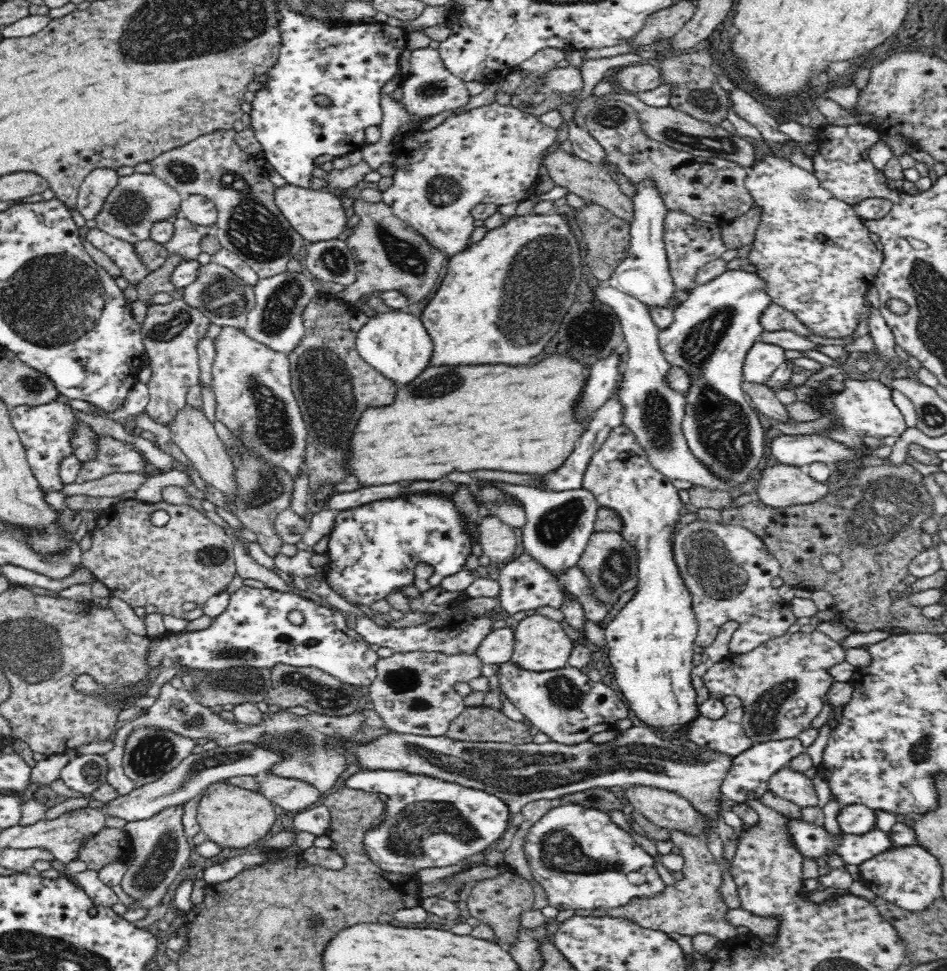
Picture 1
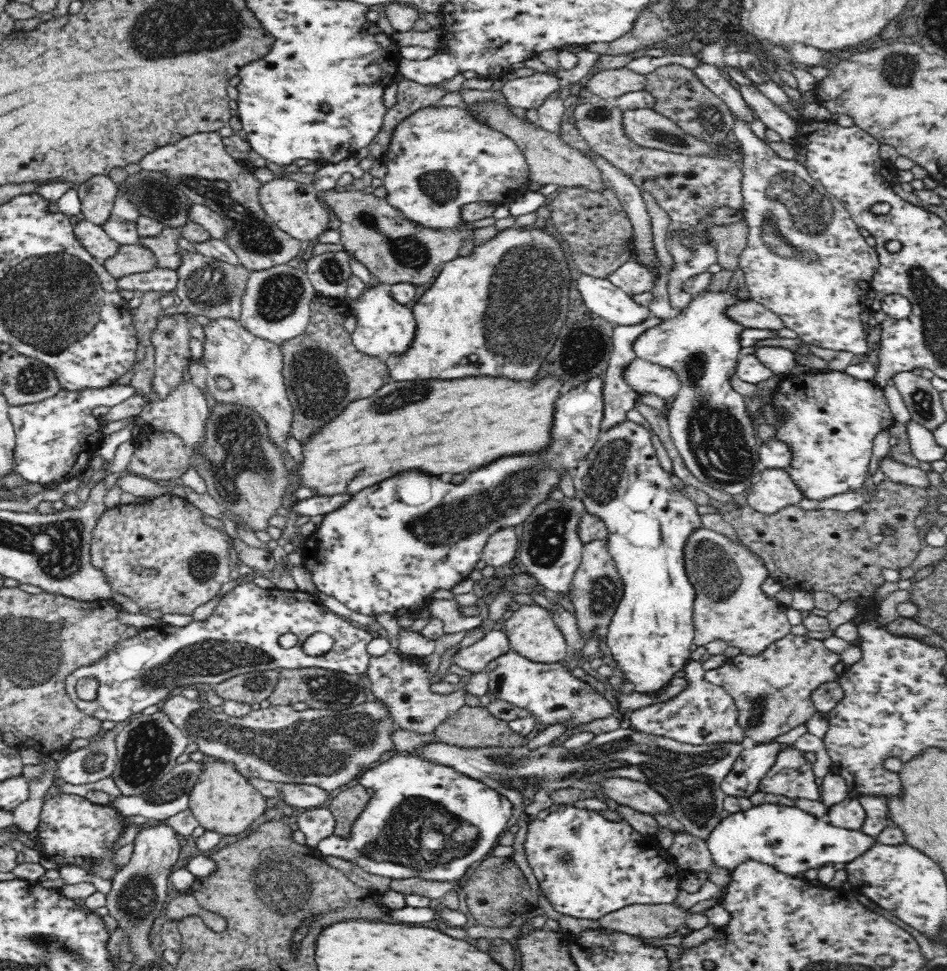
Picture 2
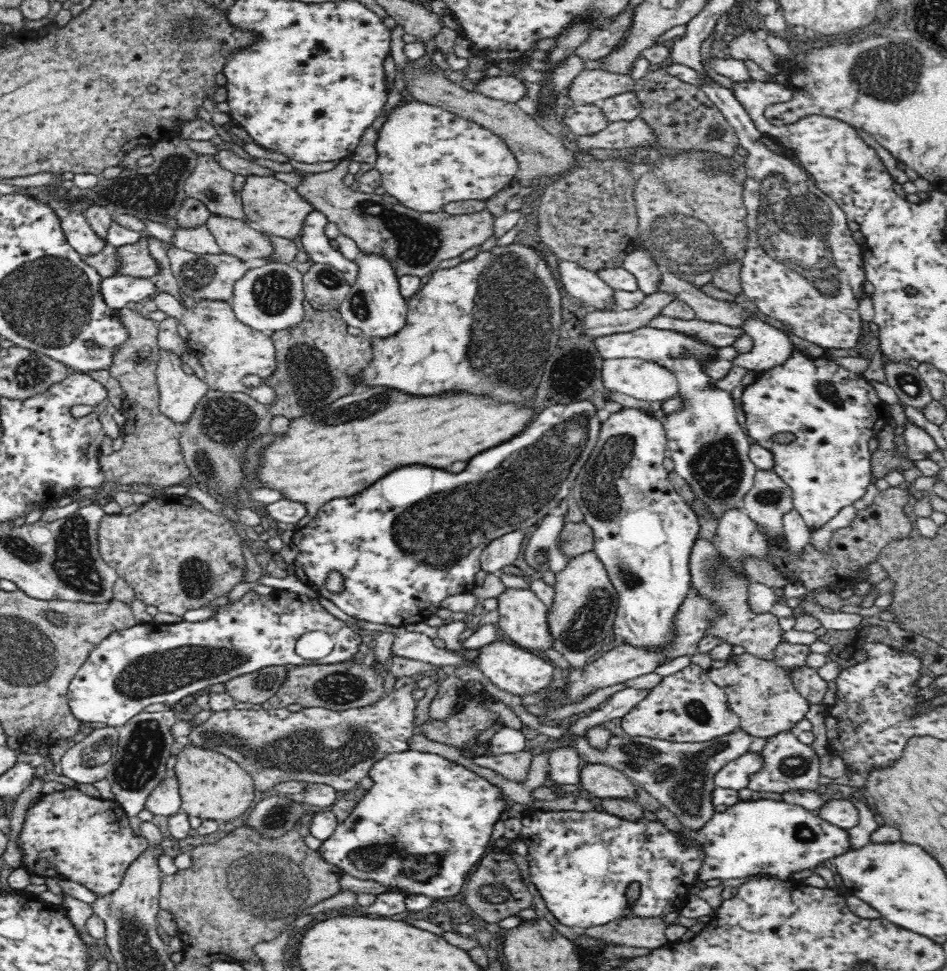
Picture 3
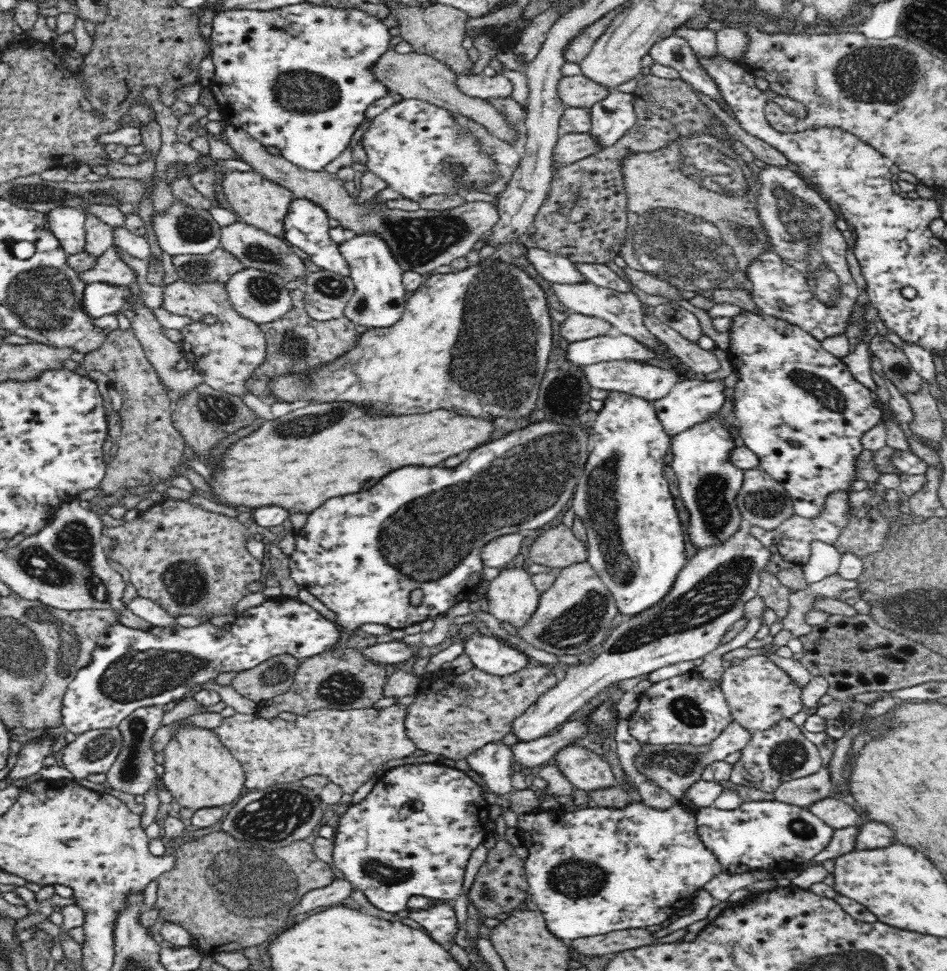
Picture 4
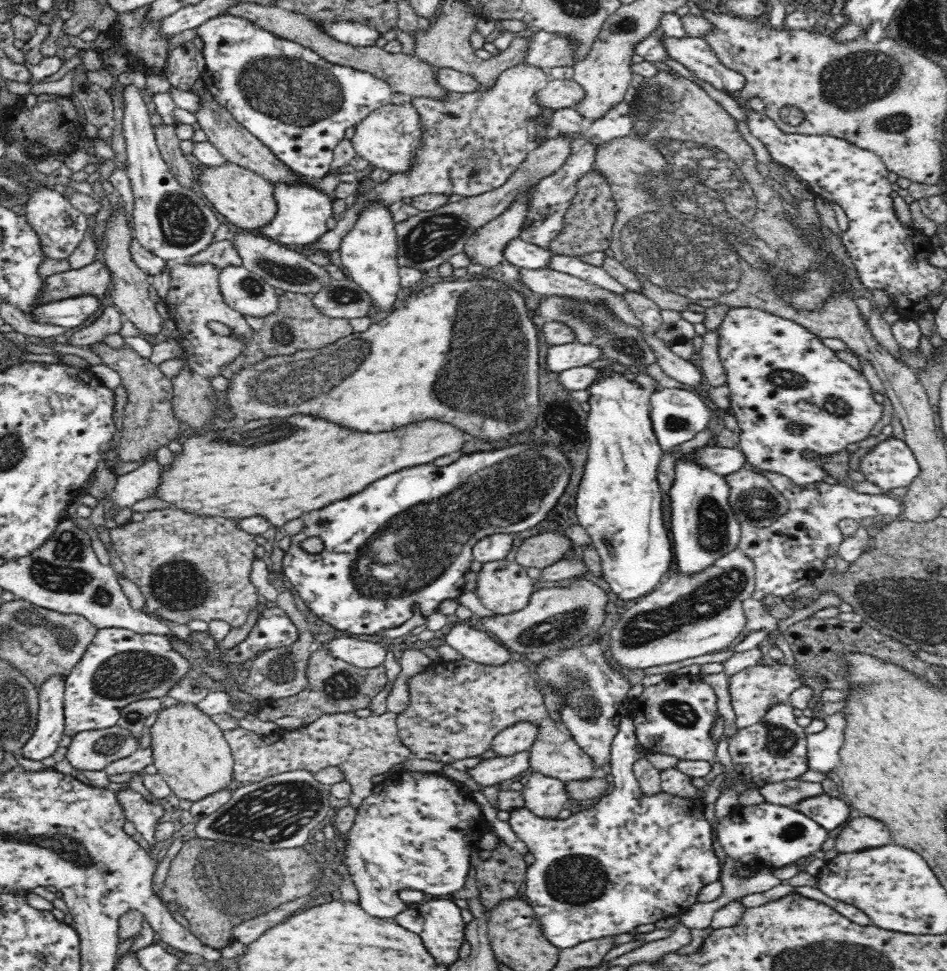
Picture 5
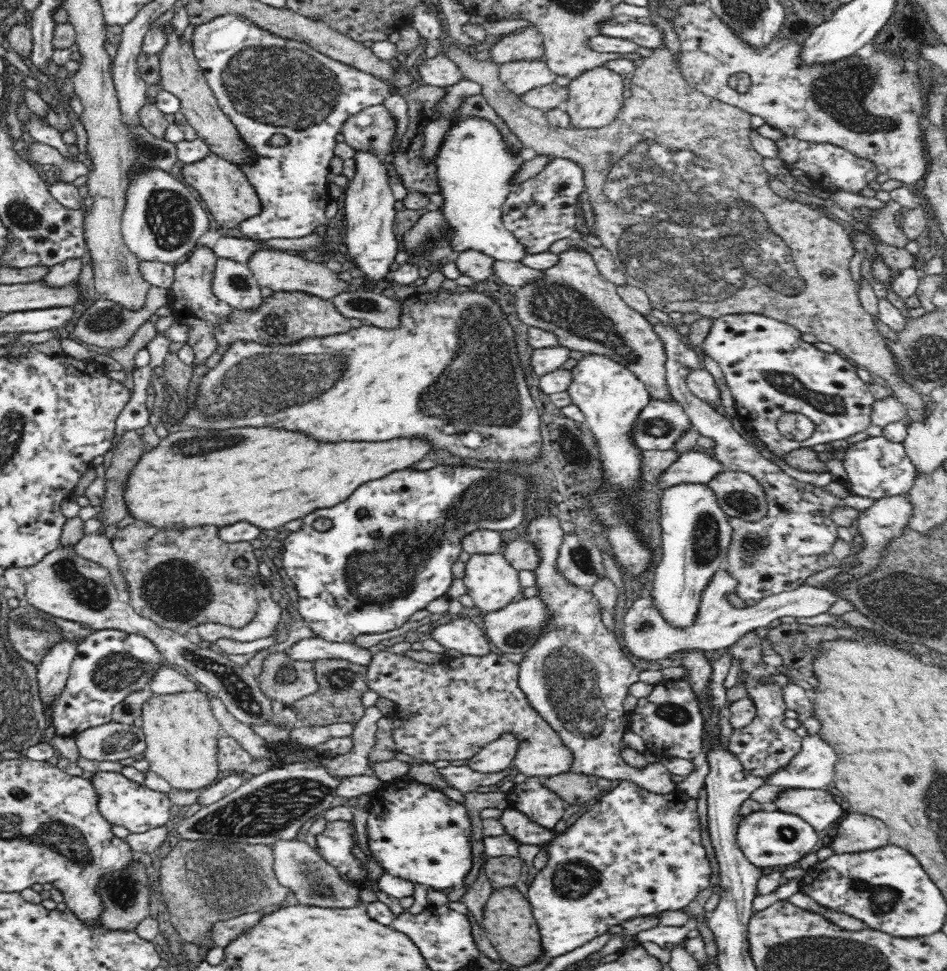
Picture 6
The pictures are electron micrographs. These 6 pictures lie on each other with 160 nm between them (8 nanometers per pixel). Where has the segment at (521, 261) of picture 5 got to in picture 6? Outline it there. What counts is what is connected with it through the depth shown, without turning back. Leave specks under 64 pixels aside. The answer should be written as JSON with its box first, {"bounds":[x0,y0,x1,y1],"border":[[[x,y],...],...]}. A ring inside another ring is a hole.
{"bounds":[434,116,526,262],"border":[[[462,116],[462,118],[455,118],[448,129],[439,147],[440,150],[434,158],[436,177],[440,185],[438,193],[443,199],[440,211],[448,225],[448,245],[456,254],[476,250],[495,260],[518,262],[522,256],[526,256],[526,251],[518,244],[518,239],[503,225],[502,208],[508,195],[516,188],[515,176],[526,161],[520,155],[521,150],[511,150],[508,143],[504,141],[504,135],[487,118]]]}

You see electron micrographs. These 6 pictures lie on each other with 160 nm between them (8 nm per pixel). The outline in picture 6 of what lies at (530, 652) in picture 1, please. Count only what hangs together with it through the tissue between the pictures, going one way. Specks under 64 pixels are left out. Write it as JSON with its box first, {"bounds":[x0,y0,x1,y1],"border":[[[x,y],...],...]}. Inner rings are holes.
{"bounds":[462,554,522,613],"border":[[[472,554],[470,559],[464,562],[464,576],[462,577],[466,587],[466,593],[476,606],[478,613],[492,612],[504,608],[510,604],[522,587],[518,581],[518,571],[510,566],[503,554]]]}

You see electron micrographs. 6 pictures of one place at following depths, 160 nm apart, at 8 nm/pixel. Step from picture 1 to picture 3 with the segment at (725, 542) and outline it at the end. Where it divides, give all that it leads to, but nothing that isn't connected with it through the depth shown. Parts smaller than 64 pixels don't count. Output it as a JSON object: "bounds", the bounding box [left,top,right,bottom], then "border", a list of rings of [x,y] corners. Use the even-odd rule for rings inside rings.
{"bounds":[689,540,782,661],"border":[[[697,540],[692,550],[689,562],[691,572],[691,584],[693,584],[701,594],[711,598],[716,609],[720,611],[722,618],[716,620],[714,628],[709,630],[709,634],[719,636],[728,644],[743,646],[745,652],[753,654],[758,658],[773,661],[775,659],[774,649],[782,638],[782,630],[778,626],[778,618],[772,614],[755,614],[748,606],[748,587],[746,579],[734,577],[728,569],[728,565],[723,562],[721,556],[717,556],[716,548],[708,540]]]}

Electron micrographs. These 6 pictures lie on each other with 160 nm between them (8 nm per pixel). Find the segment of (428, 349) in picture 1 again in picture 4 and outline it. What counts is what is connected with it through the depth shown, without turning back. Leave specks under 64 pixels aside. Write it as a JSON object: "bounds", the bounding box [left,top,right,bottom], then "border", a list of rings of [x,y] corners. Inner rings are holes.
{"bounds":[339,232,405,328],"border":[[[364,232],[364,234],[348,235],[339,245],[340,252],[350,267],[349,278],[355,286],[355,293],[344,309],[344,316],[367,328],[384,328],[398,322],[405,308],[403,287],[403,270],[393,257],[388,243],[379,234]]]}

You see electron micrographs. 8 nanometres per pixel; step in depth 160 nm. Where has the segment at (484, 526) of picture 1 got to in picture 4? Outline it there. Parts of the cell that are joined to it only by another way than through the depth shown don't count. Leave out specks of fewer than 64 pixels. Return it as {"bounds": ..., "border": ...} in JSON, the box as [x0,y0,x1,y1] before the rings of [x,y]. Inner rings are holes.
{"bounds":[481,533,522,568],"border":[[[520,533],[503,534],[490,540],[481,550],[481,562],[490,568],[503,568],[519,554],[522,546]]]}

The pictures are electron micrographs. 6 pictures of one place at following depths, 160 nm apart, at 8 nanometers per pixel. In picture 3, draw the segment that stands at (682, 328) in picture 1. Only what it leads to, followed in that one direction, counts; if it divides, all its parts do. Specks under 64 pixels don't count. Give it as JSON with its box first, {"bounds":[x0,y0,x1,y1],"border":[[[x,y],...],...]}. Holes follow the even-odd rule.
{"bounds":[594,326,759,526],"border":[[[650,326],[644,328],[637,328],[632,332],[623,332],[618,334],[611,334],[610,336],[600,336],[594,338],[594,347],[596,347],[596,352],[598,355],[602,357],[602,359],[610,360],[617,358],[640,358],[642,360],[656,362],[660,366],[667,368],[670,372],[673,372],[676,375],[676,378],[679,382],[679,395],[682,398],[687,400],[687,405],[677,413],[672,413],[671,415],[665,416],[664,418],[664,428],[665,433],[668,439],[667,442],[667,450],[670,454],[673,462],[674,462],[674,471],[678,474],[685,482],[691,487],[692,497],[698,499],[700,503],[705,507],[705,510],[717,520],[717,526],[720,524],[720,520],[722,520],[722,516],[729,512],[730,510],[738,510],[742,509],[743,506],[743,497],[753,488],[754,476],[756,471],[759,469],[754,465],[754,463],[748,457],[748,448],[750,448],[751,444],[748,442],[748,435],[744,434],[738,420],[736,419],[736,408],[734,407],[734,402],[732,401],[732,395],[729,392],[722,391],[720,389],[716,389],[714,385],[710,385],[711,378],[704,373],[702,370],[702,361],[700,361],[700,356],[718,356],[718,352],[716,351],[716,347],[712,344],[710,346],[704,345],[704,343],[684,334],[680,334],[678,332],[674,332],[674,330],[658,330],[657,328],[652,328]]]}

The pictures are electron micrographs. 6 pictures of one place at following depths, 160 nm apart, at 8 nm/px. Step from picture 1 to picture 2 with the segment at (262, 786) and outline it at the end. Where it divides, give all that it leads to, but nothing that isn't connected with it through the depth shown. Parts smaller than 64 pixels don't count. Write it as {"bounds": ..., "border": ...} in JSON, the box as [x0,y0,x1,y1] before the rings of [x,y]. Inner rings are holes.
{"bounds":[280,784,328,809],"border":[[[280,784],[281,800],[288,809],[310,808],[315,809],[322,806],[328,800],[328,791],[311,784],[293,785]]]}

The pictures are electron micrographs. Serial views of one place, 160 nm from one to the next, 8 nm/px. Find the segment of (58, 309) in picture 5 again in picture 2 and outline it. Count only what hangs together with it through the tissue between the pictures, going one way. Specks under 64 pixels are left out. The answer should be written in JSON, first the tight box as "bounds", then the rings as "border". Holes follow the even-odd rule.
{"bounds":[116,268,178,292],"border":[[[156,268],[155,270],[124,276],[116,281],[116,289],[140,292],[174,291],[178,282],[175,270]]]}

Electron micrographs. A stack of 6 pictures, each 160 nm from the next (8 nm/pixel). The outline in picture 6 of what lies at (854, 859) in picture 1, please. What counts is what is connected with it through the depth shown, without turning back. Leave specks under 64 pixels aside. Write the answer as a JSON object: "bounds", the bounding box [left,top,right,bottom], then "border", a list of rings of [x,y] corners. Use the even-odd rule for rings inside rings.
{"bounds":[737,809,820,868],"border":[[[776,809],[772,812],[752,811],[738,825],[737,841],[746,858],[758,868],[781,867],[799,862],[820,842],[810,824],[806,824],[796,814],[785,813]]]}

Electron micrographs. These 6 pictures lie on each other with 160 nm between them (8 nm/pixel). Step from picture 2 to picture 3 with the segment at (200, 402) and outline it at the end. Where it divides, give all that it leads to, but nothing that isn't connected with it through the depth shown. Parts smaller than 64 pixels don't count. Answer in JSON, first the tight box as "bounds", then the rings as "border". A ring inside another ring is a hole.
{"bounds":[156,348,208,422],"border":[[[160,348],[156,362],[156,382],[159,388],[159,409],[173,421],[186,422],[194,406],[208,392],[204,380],[184,373],[180,355]]]}

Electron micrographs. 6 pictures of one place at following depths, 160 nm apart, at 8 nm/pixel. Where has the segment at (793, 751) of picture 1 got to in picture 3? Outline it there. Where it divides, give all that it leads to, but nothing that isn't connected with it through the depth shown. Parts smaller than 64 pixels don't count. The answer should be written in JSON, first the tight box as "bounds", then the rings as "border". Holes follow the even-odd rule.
{"bounds":[712,753,762,791],"border":[[[758,753],[744,754],[720,767],[720,770],[717,770],[716,774],[714,774],[712,781],[715,786],[720,788],[730,788],[738,791],[740,788],[748,786],[750,774],[760,770],[762,762],[762,758]]]}

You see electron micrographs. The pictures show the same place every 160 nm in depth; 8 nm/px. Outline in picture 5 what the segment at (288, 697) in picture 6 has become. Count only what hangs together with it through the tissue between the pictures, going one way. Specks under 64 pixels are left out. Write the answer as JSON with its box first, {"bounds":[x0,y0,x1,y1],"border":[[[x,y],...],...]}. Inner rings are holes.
{"bounds":[241,591,315,700],"border":[[[289,591],[279,593],[276,596],[277,605],[290,618],[290,621],[298,630],[298,640],[292,642],[290,646],[278,646],[278,648],[270,648],[252,662],[250,675],[245,678],[245,685],[241,688],[255,696],[258,700],[291,697],[303,691],[308,686],[307,666],[310,655],[315,651],[315,644],[312,642],[312,634],[306,623],[305,616],[301,611],[295,608],[292,594]]]}

